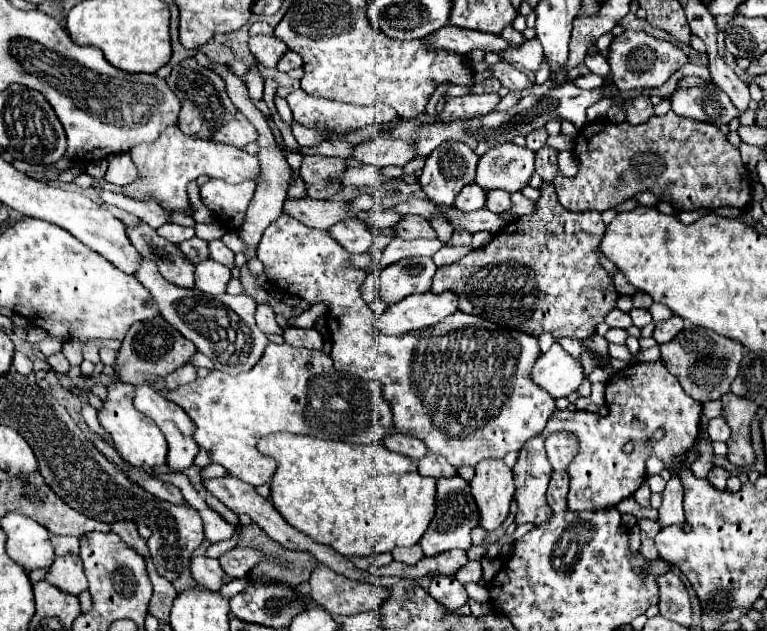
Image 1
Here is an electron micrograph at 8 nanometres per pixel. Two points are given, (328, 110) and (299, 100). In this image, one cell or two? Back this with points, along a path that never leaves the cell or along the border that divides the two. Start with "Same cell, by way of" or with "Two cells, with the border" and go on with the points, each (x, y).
Same cell, by way of (314, 103)

